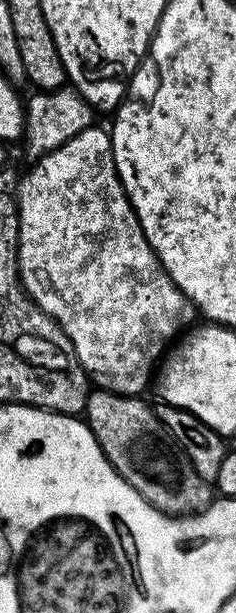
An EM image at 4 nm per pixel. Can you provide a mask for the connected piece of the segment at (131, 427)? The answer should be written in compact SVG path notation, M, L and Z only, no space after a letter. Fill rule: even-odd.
M105 389L93 390L86 401L86 410L84 412L87 427L96 437L97 443L100 444L103 453L106 455L106 459L109 462L116 461L118 463L115 469L118 472L124 471L128 475L126 481L140 492L141 496L148 500L152 506L160 509L166 515L195 514L213 502L214 491L206 491L206 499L204 500L204 489L198 485L198 481L196 481L196 477L192 473L188 477L188 489L172 495L164 487L160 487L158 482L134 475L130 463L124 459L128 444L134 444L137 436L142 431L154 429L155 421L152 421L152 419L155 415L153 408L143 401L144 399L139 396L118 395Z

